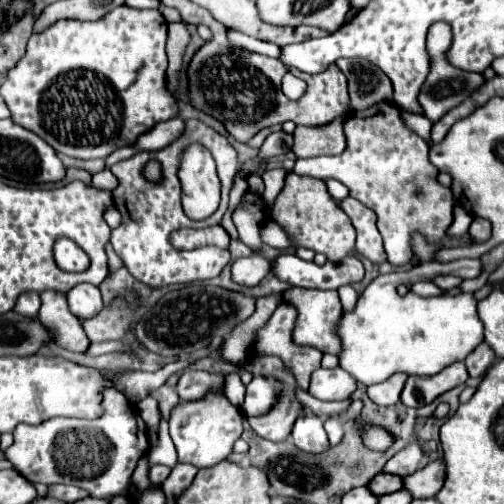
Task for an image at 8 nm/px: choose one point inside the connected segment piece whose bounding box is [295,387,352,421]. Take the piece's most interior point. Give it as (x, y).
(322, 409)

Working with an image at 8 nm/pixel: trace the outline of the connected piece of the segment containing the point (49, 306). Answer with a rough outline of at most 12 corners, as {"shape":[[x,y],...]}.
{"shape":[[41,294],[41,322],[55,342],[87,352],[89,338],[69,312],[67,294]]}

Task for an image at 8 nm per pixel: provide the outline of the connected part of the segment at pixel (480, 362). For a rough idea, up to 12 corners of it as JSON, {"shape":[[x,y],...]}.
{"shape":[[481,342],[467,358],[471,378],[481,376],[495,354],[487,342]]}

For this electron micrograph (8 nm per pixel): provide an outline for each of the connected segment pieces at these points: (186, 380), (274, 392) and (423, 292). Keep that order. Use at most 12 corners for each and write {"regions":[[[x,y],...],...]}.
{"regions":[[[187,370],[175,392],[181,400],[221,388],[223,374]],[[255,376],[247,386],[243,412],[263,416],[279,398],[273,380]],[[433,282],[413,284],[413,292],[419,296],[443,296]]]}

